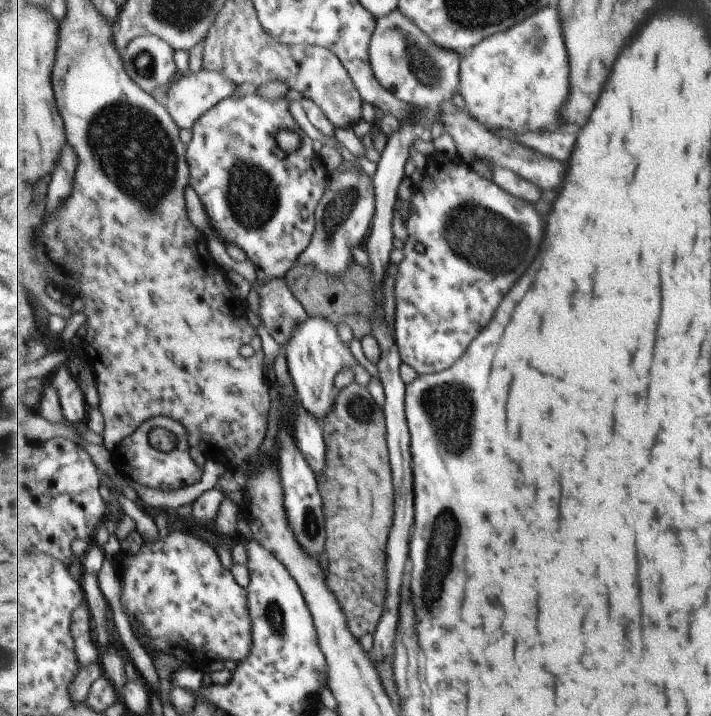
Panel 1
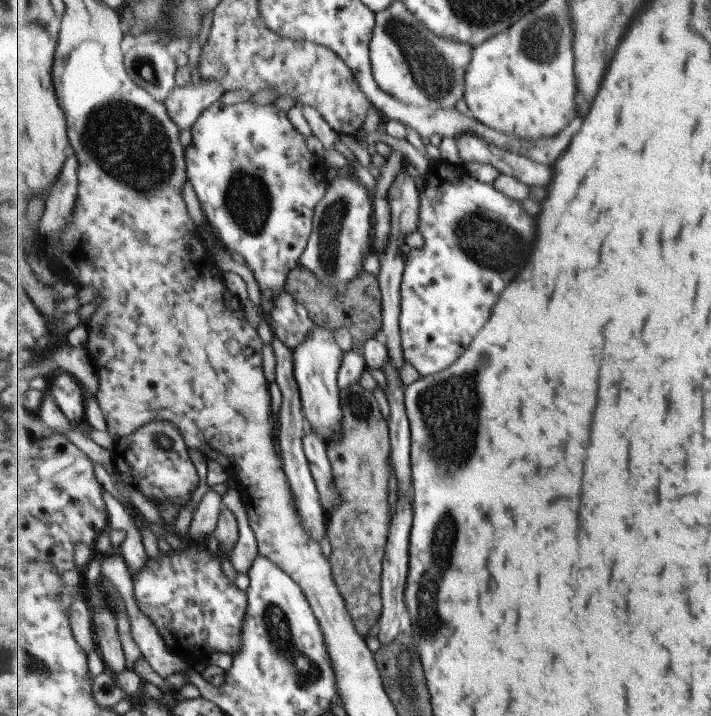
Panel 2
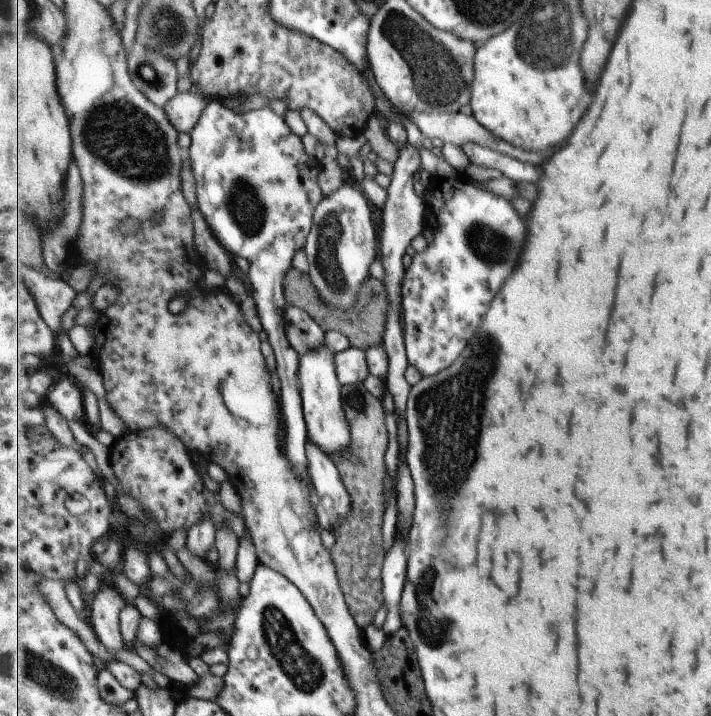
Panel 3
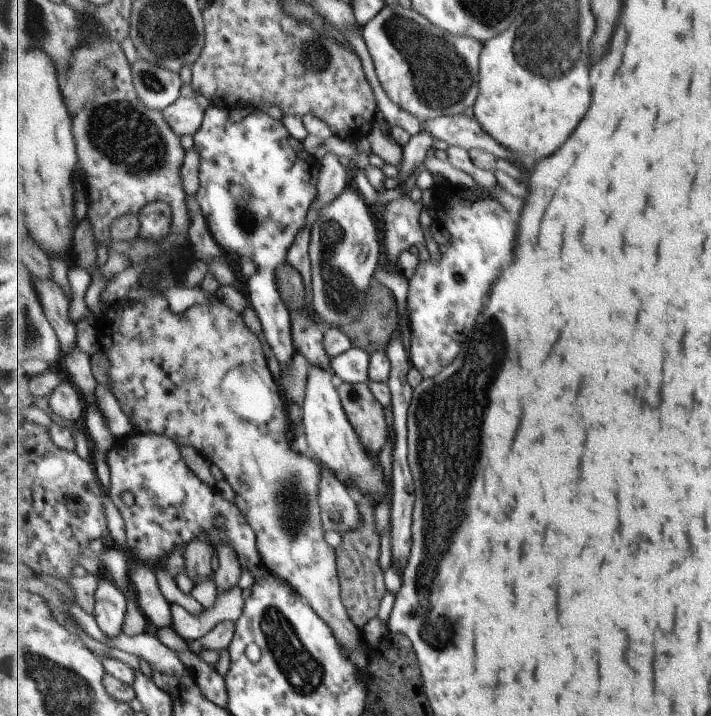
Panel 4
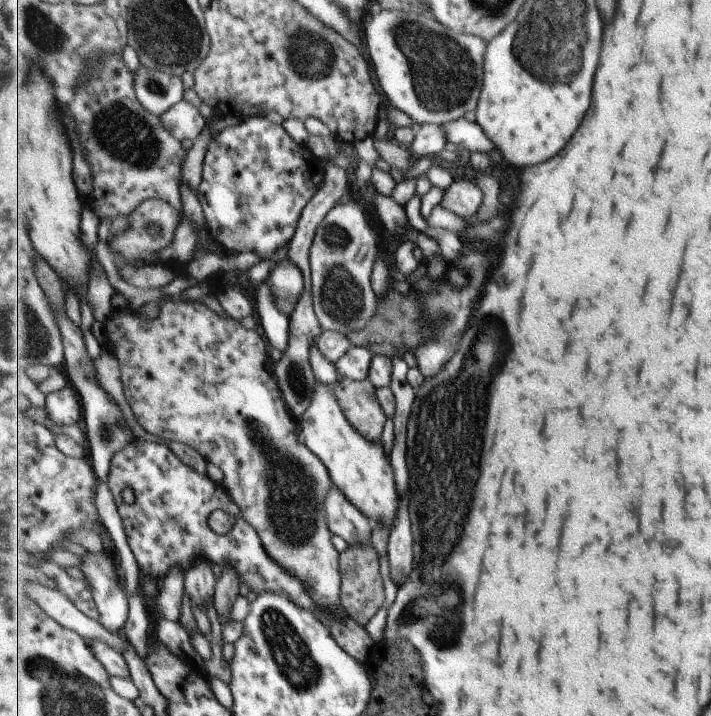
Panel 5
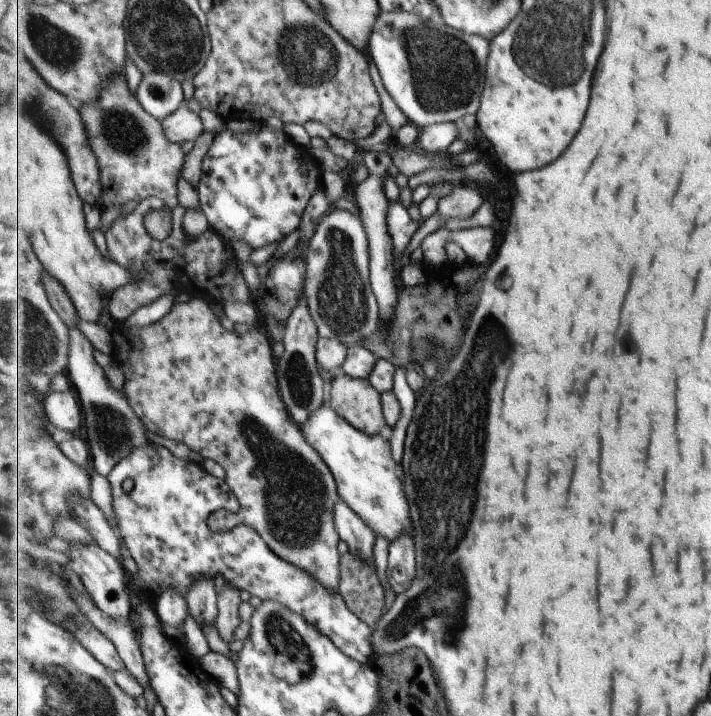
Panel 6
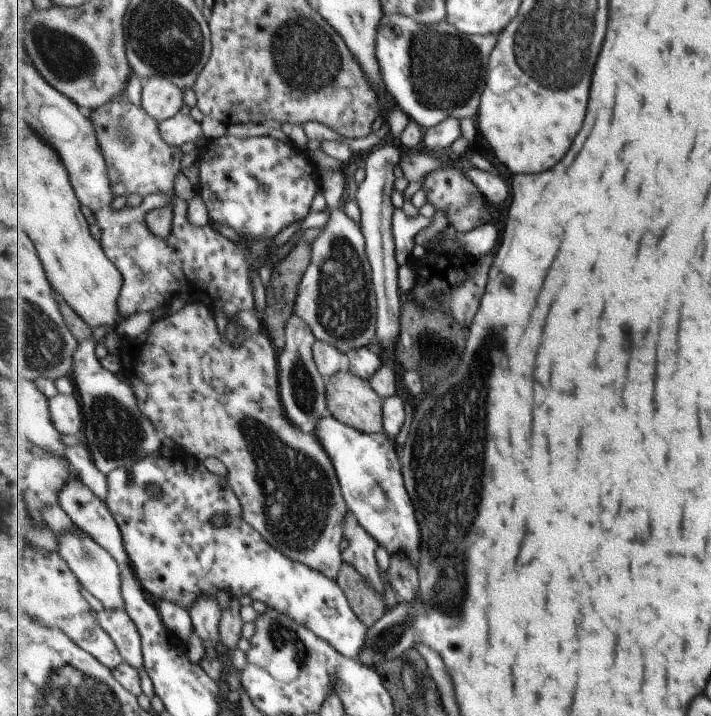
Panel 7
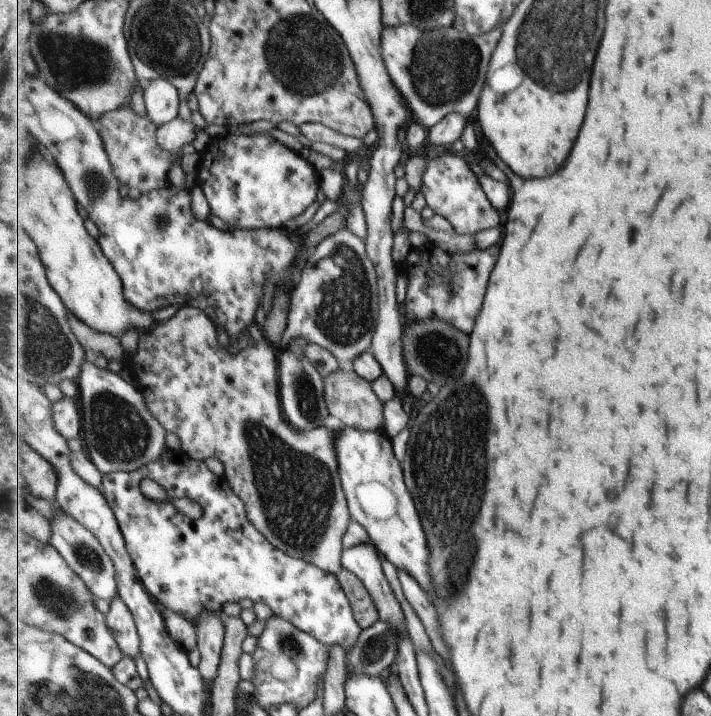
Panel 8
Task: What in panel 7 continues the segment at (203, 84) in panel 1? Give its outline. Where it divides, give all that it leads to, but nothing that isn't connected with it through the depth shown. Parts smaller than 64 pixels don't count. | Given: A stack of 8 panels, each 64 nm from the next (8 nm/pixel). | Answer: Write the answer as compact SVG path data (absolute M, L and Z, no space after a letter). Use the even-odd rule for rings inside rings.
M178 112L173 118L160 122L160 130L167 144L175 148L183 146L185 142L197 143L199 137L203 137L201 122L185 112Z

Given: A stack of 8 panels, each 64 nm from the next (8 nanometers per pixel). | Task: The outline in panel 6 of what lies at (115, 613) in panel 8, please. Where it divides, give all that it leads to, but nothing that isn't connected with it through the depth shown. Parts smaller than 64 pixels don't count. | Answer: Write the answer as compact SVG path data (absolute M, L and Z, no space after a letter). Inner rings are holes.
M71 586L71 594L78 599L83 614L118 647L119 654L125 661L126 670L129 670L141 682L144 689L149 688L151 680L147 676L142 642L138 642L135 638L135 630L129 624L128 618L111 618L97 606L89 592L85 594L77 590L75 586Z

